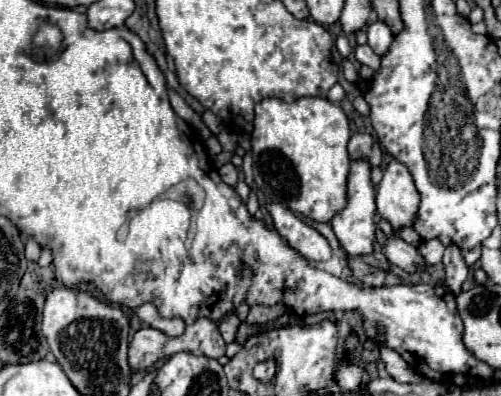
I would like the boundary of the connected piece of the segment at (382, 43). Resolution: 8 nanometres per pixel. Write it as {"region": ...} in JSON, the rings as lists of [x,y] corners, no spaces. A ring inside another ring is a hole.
{"region":[[[380,20],[372,22],[372,24],[368,26],[366,34],[368,34],[368,44],[372,46],[372,50],[374,50],[378,56],[382,56],[382,54],[388,52],[388,46],[392,44],[394,34],[392,34],[392,30],[390,30],[384,22],[380,22]]]}

